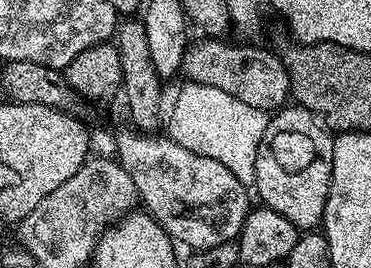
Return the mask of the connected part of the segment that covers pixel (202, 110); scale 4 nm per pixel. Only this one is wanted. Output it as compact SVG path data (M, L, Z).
M185 83L185 88L176 96L172 104L172 113L166 116L167 135L186 150L214 158L222 162L234 178L248 186L256 179L256 155L268 128L269 113L258 110L241 100L235 100L226 90L218 90L205 84Z

